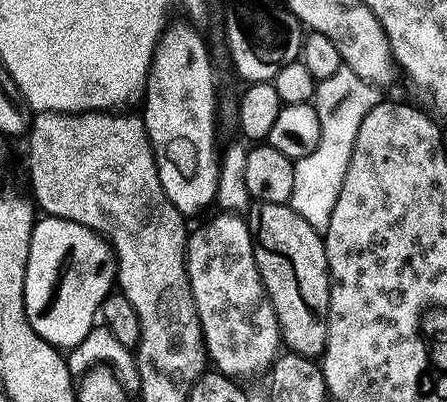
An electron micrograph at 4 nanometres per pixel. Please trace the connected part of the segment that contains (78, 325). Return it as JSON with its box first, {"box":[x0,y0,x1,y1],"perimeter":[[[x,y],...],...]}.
{"box":[24,216,115,348],"perimeter":[[[42,216],[35,221],[24,276],[24,308],[28,324],[45,342],[59,348],[78,346],[95,327],[102,301],[115,282],[114,252],[101,234],[63,218]]]}

